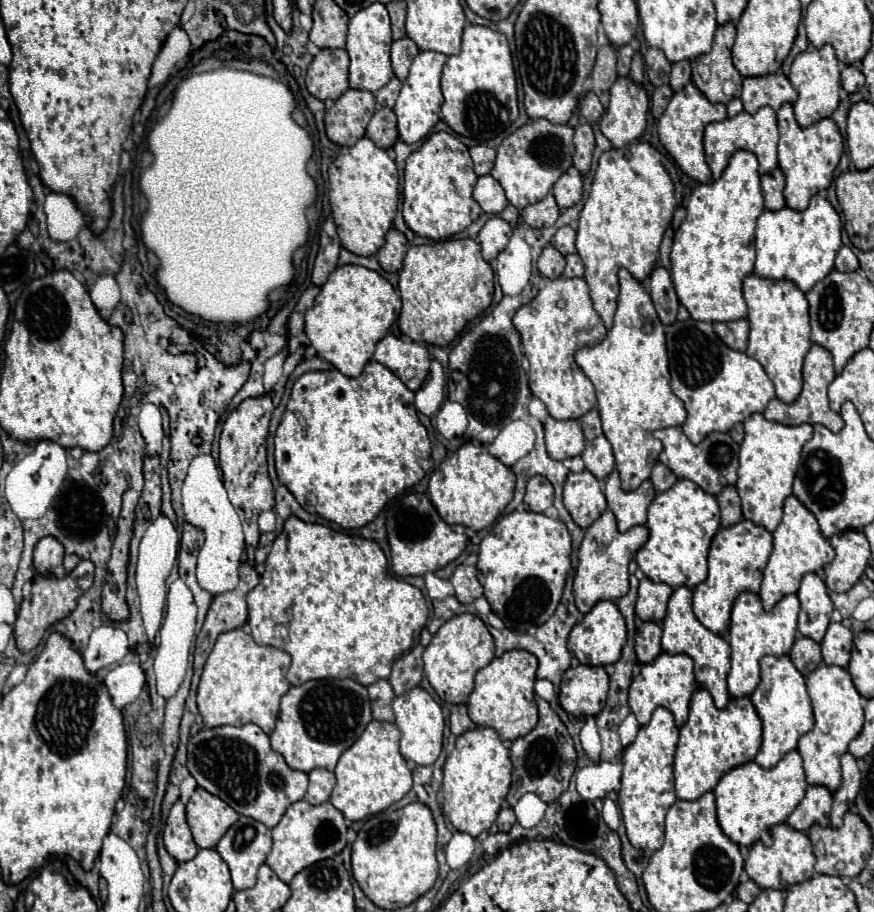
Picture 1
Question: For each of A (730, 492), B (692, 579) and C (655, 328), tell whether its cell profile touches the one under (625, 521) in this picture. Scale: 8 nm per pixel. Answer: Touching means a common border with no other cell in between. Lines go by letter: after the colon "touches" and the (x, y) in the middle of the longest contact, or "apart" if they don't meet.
A: apart
B: touches (648, 507)
C: touches (622, 487)

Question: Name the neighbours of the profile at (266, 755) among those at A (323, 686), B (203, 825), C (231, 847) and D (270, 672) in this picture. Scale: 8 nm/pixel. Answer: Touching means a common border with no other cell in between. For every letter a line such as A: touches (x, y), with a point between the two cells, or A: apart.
A: touches (284, 758)
B: touches (219, 798)
C: touches (256, 820)
D: touches (239, 725)

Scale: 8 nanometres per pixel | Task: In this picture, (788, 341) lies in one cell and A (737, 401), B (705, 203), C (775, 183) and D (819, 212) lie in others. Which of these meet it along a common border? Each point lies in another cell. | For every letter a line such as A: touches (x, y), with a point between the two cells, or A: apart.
A: touches (764, 371)
B: touches (743, 294)
C: apart
D: touches (780, 278)

